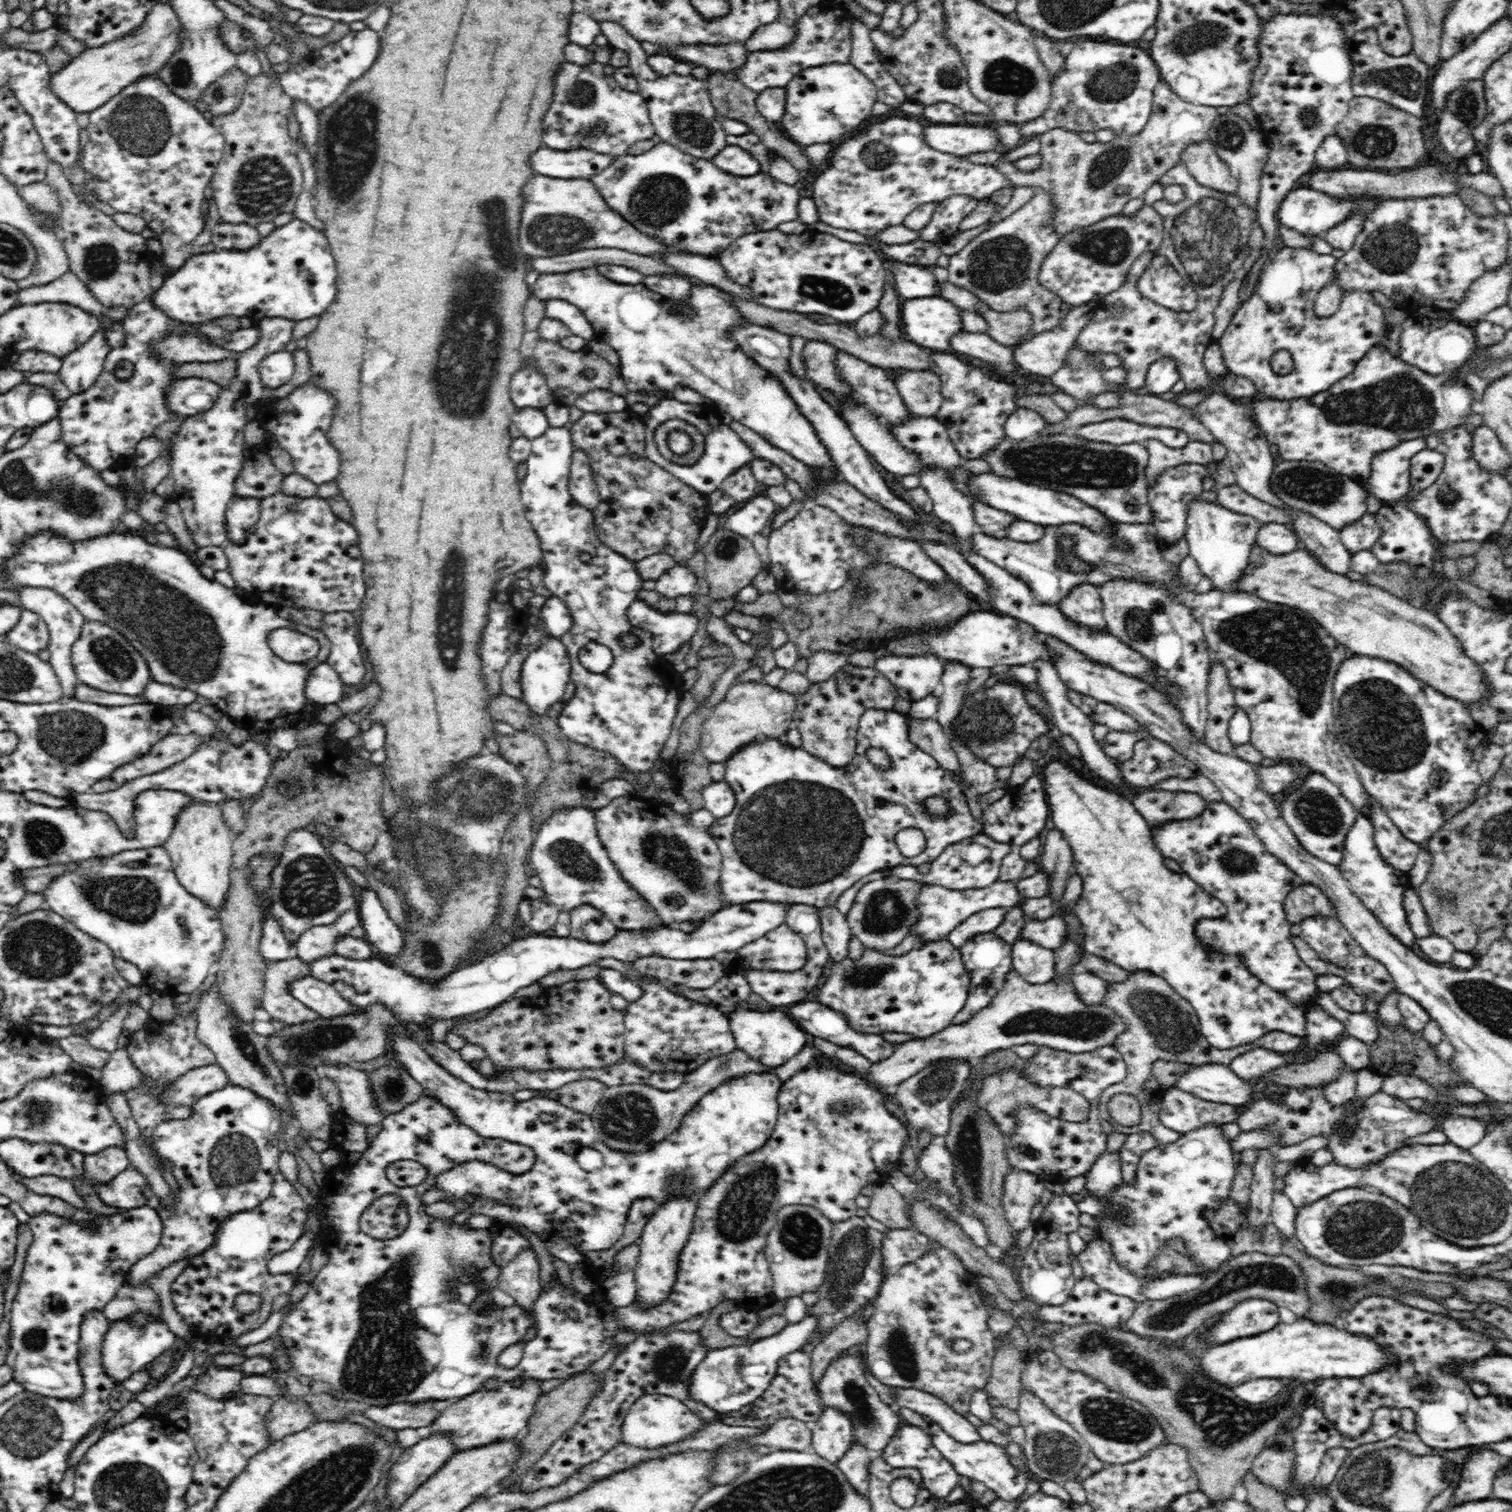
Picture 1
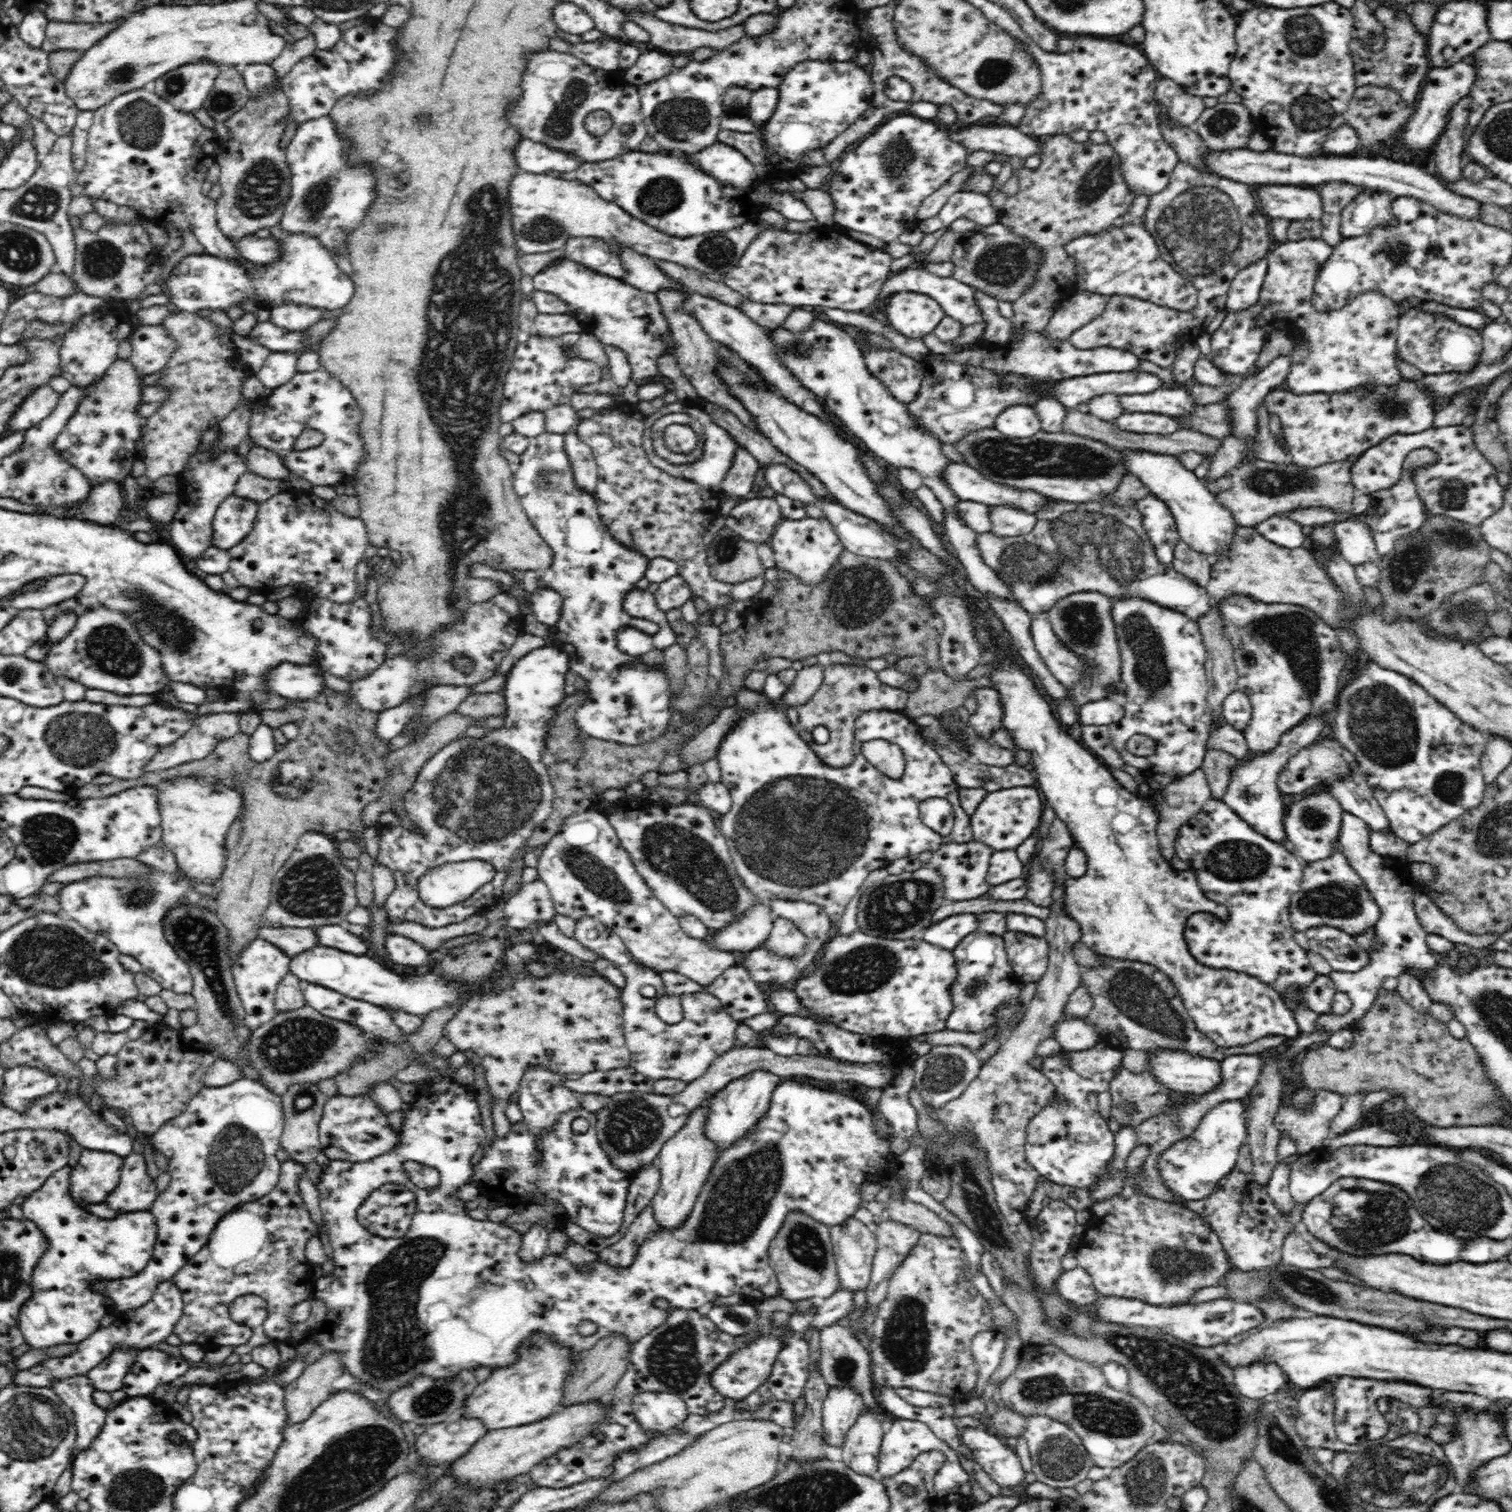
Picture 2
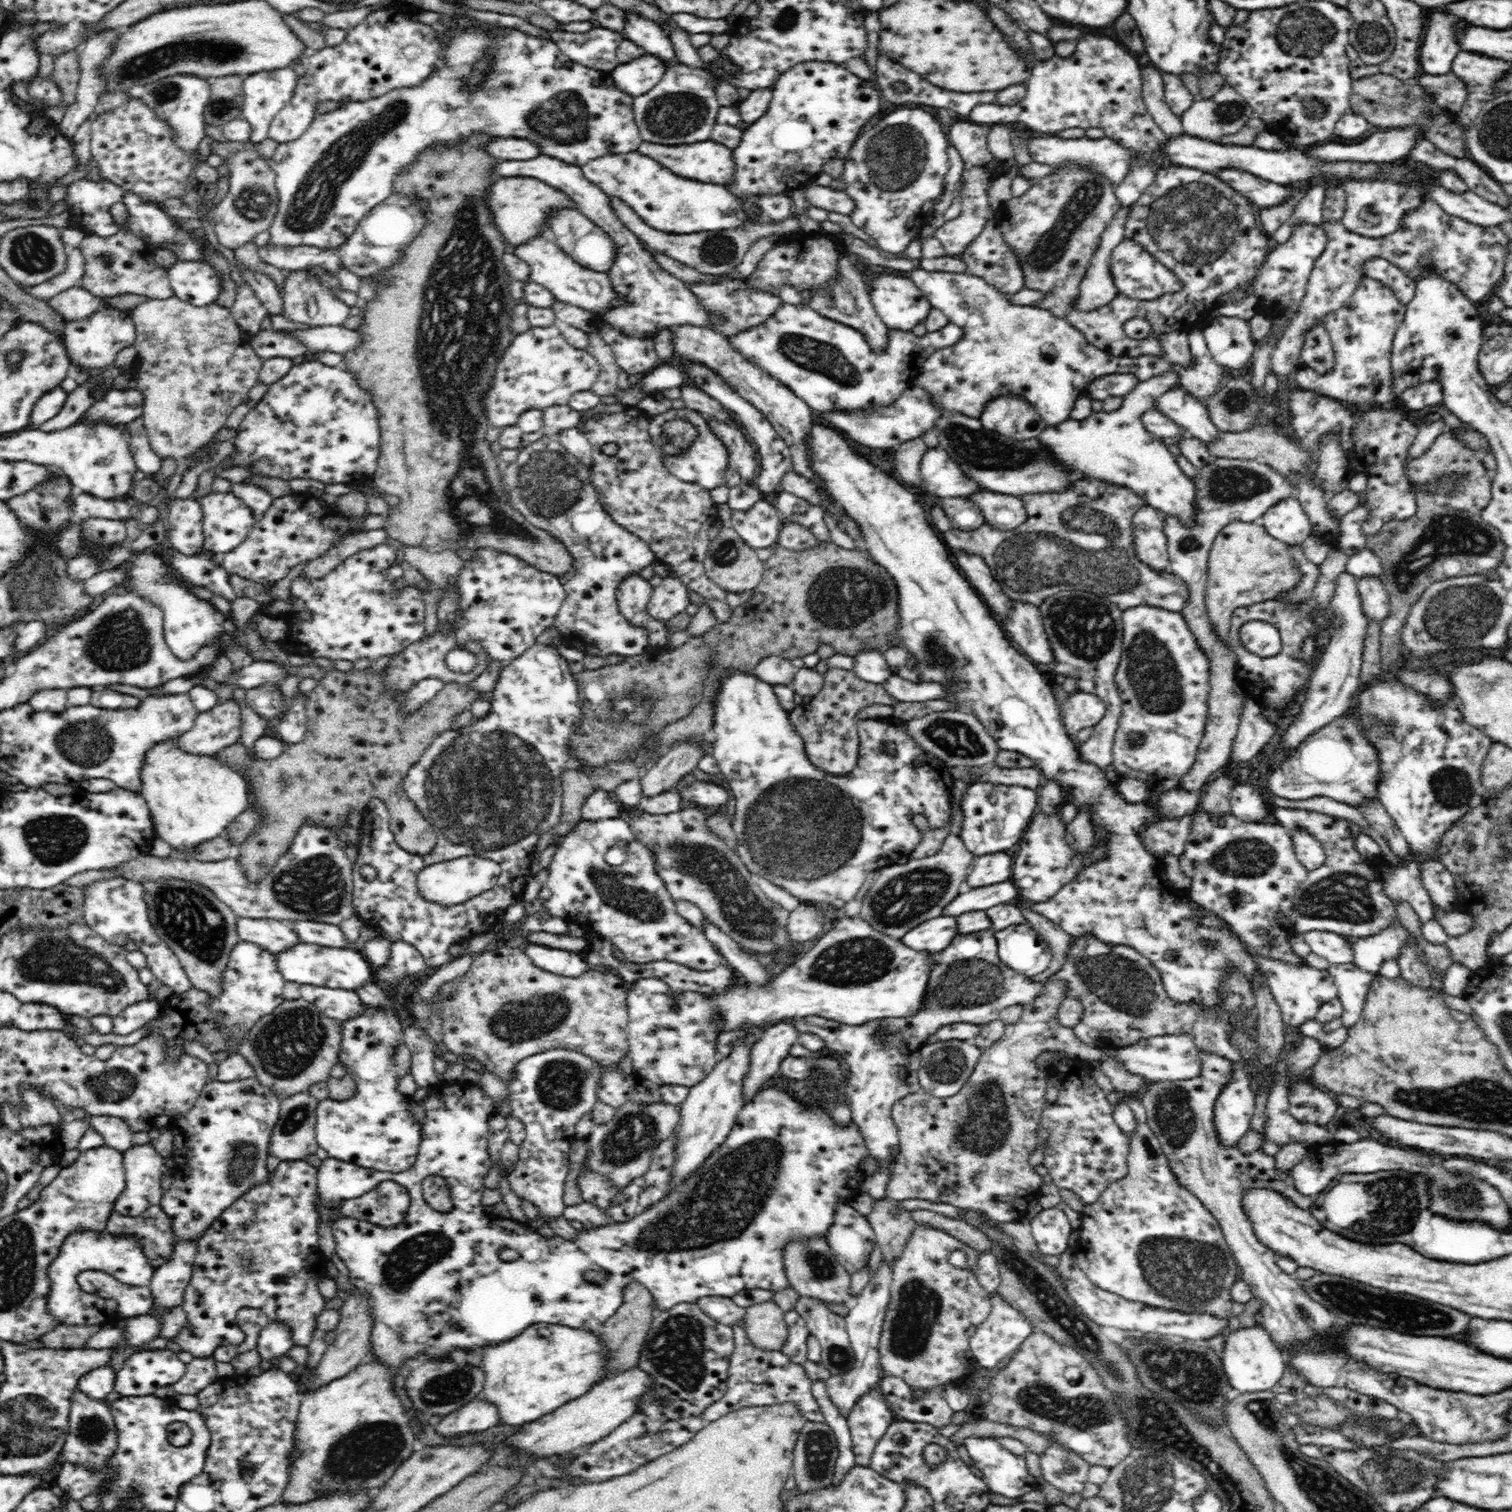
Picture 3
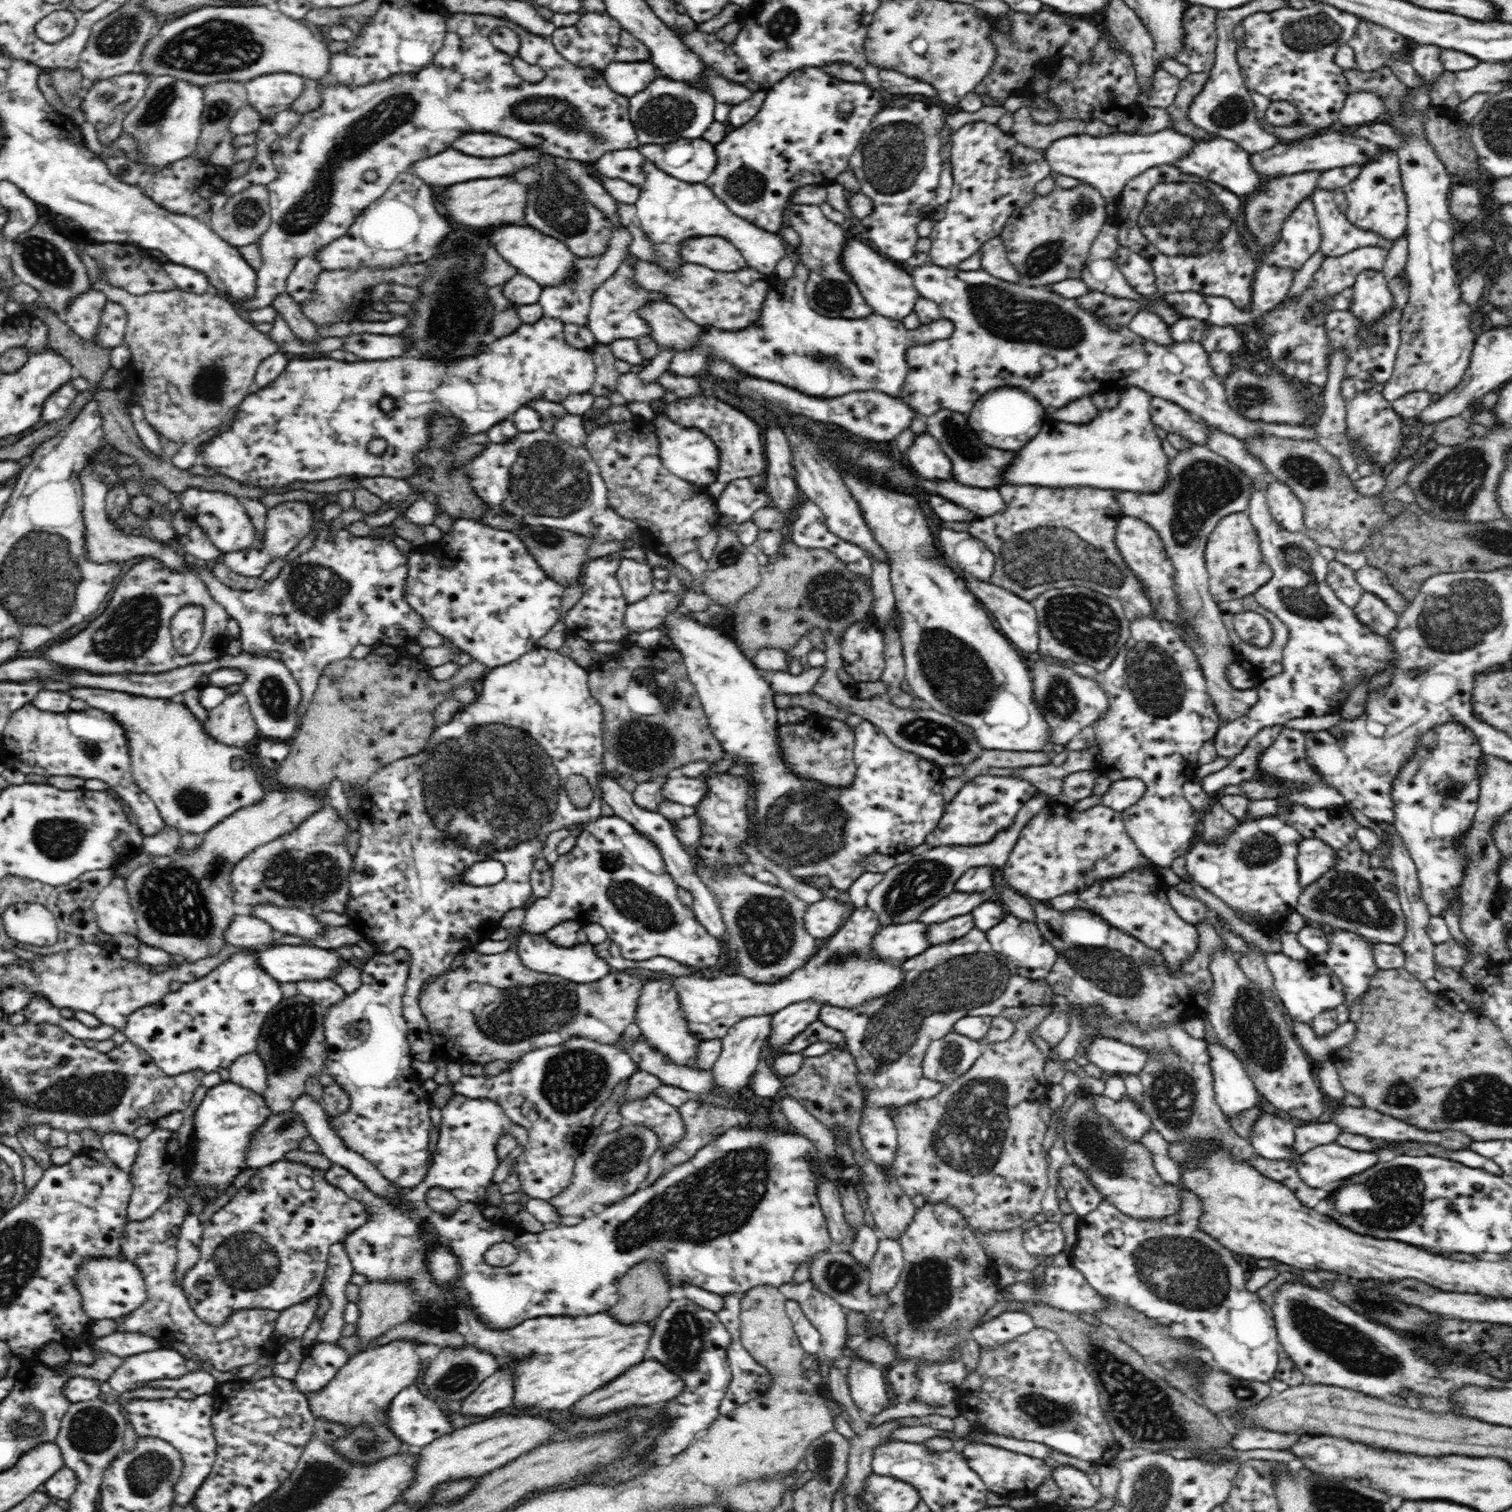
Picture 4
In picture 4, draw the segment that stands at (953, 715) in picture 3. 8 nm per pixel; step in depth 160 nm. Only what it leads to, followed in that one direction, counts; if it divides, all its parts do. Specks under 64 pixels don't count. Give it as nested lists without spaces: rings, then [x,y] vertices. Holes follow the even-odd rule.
[[[824,633],[824,636],[825,654],[829,657],[829,664],[827,670],[818,679],[818,682],[812,686],[811,692],[818,694],[828,702],[832,702],[838,709],[846,710],[848,708],[851,714],[858,714],[863,720],[874,724],[898,748],[919,754],[922,758],[932,760],[941,767],[970,764],[986,749],[975,737],[972,727],[960,722],[957,718],[952,718],[948,714],[942,714],[930,708],[915,711],[914,709],[898,708],[887,696],[873,696],[871,699],[860,700],[854,695],[851,688],[846,687],[844,683],[838,680],[836,675],[836,668],[840,664],[841,644],[830,633]]]

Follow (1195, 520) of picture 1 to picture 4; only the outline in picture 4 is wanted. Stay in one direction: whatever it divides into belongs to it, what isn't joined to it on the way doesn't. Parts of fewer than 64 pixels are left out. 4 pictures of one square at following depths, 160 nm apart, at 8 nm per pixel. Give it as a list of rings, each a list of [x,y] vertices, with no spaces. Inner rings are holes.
[[[1128,386],[1119,392],[1118,404],[1111,409],[1102,409],[1095,412],[1092,419],[1086,424],[1056,421],[1052,419],[1050,428],[1042,428],[1040,434],[1030,439],[1027,446],[1019,451],[1018,458],[1004,474],[1004,485],[1035,485],[1054,488],[1074,486],[1096,486],[1103,490],[1114,490],[1136,494],[1160,494],[1166,490],[1170,475],[1165,466],[1167,456],[1158,447],[1161,439],[1157,436],[1154,423],[1151,421],[1149,405],[1152,395],[1138,386]]]

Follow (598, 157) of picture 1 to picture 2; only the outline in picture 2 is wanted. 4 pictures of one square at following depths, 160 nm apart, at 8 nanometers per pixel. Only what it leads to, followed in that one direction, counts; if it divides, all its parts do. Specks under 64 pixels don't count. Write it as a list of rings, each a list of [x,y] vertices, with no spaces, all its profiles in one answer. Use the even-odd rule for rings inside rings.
[[[522,140],[518,148],[514,150],[516,162],[522,170],[528,172],[574,172],[578,166],[582,166],[582,160],[574,158],[572,154],[556,152],[544,144],[536,144],[532,140]]]

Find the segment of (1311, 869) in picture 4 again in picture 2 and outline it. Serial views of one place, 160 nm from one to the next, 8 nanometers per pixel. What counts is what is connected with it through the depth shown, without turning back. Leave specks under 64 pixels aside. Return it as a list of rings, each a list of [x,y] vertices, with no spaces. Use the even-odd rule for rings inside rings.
[[[1328,788],[1292,802],[1286,809],[1284,828],[1295,855],[1304,863],[1328,858],[1338,847],[1335,844],[1339,840],[1344,812],[1342,805],[1328,792]]]

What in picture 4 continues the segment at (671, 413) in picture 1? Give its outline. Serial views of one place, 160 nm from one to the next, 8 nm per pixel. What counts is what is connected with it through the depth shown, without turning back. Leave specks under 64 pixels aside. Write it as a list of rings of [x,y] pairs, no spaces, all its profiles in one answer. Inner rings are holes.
[[[665,414],[652,415],[652,419],[649,422],[660,440],[660,457],[670,473],[697,486],[709,486],[717,482],[720,453],[705,432],[695,426],[682,426]]]

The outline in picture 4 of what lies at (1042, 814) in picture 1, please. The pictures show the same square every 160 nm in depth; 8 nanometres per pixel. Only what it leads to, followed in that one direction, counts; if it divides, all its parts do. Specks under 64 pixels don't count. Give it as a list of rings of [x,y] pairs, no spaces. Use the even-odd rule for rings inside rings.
[[[987,773],[969,780],[945,806],[938,826],[926,837],[933,847],[942,844],[981,845],[989,843],[997,832],[1008,830],[1024,803],[1040,791],[1018,777],[992,776]]]

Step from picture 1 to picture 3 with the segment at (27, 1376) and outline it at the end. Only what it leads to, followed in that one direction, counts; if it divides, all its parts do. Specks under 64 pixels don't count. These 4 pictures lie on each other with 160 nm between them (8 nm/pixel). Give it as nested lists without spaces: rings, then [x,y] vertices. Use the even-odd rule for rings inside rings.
[[[74,1230],[70,1232],[58,1250],[58,1256],[48,1266],[50,1294],[46,1311],[54,1317],[56,1326],[94,1326],[104,1324],[105,1317],[116,1313],[116,1301],[88,1294],[80,1288],[77,1276],[84,1271],[102,1271],[128,1286],[150,1284],[155,1268],[144,1254],[143,1246],[133,1234],[112,1234],[109,1230]],[[78,1387],[72,1390],[68,1438],[60,1455],[63,1462],[90,1469],[102,1467],[118,1449],[117,1429],[109,1404],[84,1394]]]

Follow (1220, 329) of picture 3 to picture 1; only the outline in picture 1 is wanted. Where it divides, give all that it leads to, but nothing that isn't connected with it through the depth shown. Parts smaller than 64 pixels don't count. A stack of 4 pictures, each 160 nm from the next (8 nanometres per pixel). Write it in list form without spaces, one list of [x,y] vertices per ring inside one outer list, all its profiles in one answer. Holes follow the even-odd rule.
[[[1289,247],[1273,254],[1261,270],[1252,296],[1233,315],[1224,334],[1217,339],[1224,362],[1230,374],[1235,374],[1255,382],[1261,398],[1294,400],[1308,398],[1336,384],[1348,374],[1352,374],[1358,361],[1374,346],[1387,342],[1382,337],[1386,328],[1384,310],[1378,305],[1369,292],[1362,290],[1346,290],[1342,292],[1341,306],[1328,317],[1318,316],[1314,305],[1317,292],[1335,281],[1336,257],[1318,255],[1314,249],[1296,250]],[[1278,350],[1287,350],[1294,360],[1294,370],[1280,376],[1272,372],[1270,359]]]

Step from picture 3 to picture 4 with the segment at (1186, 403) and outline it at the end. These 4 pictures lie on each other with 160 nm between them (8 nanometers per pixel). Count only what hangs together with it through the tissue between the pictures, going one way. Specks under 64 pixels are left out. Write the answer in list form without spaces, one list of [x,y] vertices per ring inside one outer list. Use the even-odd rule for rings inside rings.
[[[1201,418],[1200,421],[1208,431],[1204,446],[1238,466],[1256,483],[1247,514],[1258,533],[1265,563],[1271,568],[1274,578],[1253,596],[1289,628],[1289,639],[1282,652],[1283,671],[1256,684],[1258,702],[1238,720],[1221,724],[1214,738],[1217,754],[1234,758],[1264,728],[1283,726],[1288,720],[1302,716],[1340,713],[1340,707],[1332,707],[1332,696],[1338,690],[1352,690],[1358,684],[1360,674],[1373,675],[1388,664],[1392,666],[1396,661],[1396,651],[1385,636],[1376,634],[1358,620],[1353,607],[1334,595],[1326,583],[1329,561],[1318,553],[1316,542],[1306,532],[1290,533],[1274,521],[1266,502],[1264,465],[1247,452],[1239,438],[1210,426]]]

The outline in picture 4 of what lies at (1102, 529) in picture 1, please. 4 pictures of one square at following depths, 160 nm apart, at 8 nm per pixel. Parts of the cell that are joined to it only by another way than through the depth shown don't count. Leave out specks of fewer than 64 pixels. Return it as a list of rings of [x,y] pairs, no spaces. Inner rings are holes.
[[[928,433],[918,436],[908,450],[908,460],[922,480],[948,482],[954,480],[954,467],[939,443]]]

